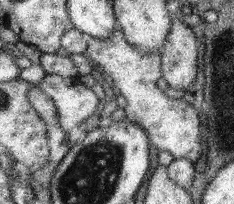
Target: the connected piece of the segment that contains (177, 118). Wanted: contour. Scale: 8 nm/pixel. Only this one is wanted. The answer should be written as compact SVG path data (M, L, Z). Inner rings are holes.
M117 24L116 31L109 39L88 36L88 50L84 53L92 62L109 75L114 86L127 100L126 117L133 123L139 123L147 131L149 141L158 150L169 152L173 158L187 158L195 162L203 152L203 122L199 112L184 99L169 98L157 82L164 76L163 62L160 50L141 51L131 44Z

